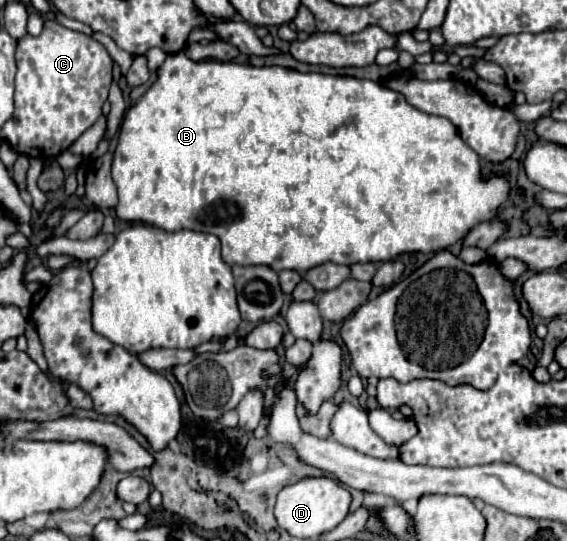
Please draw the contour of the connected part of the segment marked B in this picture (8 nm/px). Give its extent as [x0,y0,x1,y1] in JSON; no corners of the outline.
[112,51,512,273]

